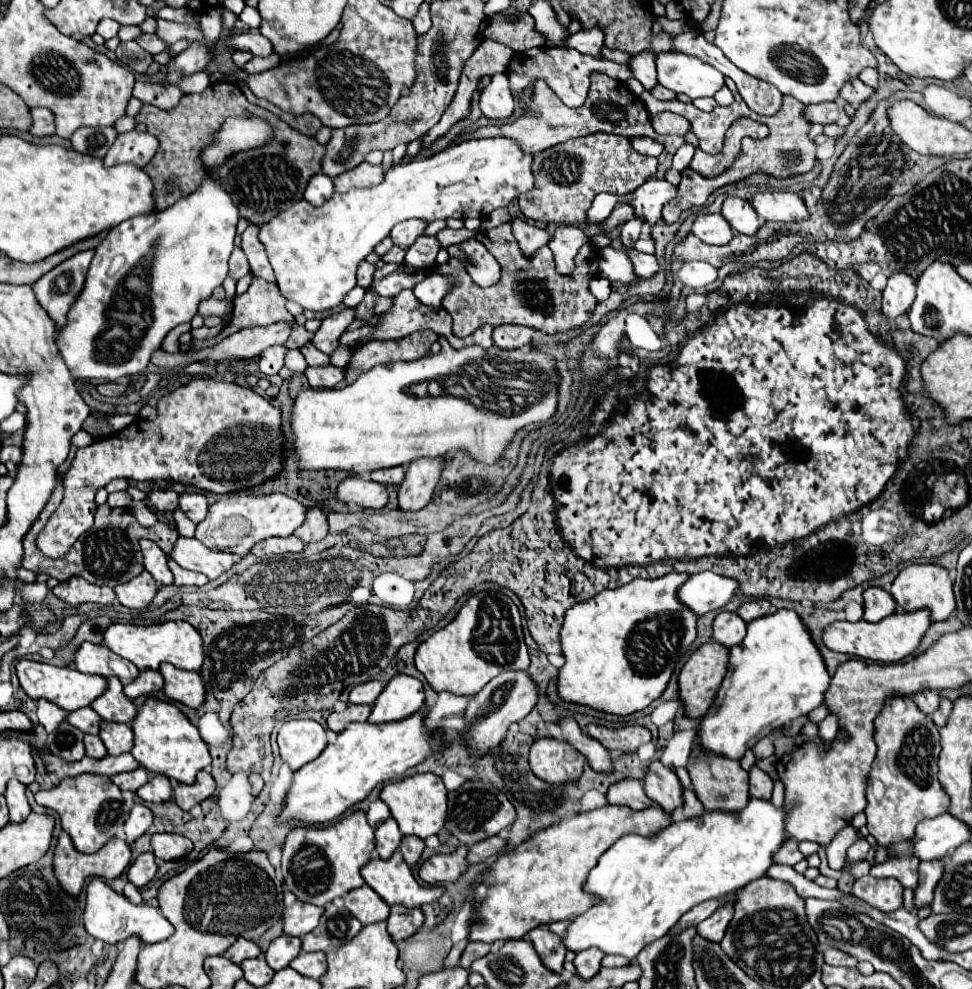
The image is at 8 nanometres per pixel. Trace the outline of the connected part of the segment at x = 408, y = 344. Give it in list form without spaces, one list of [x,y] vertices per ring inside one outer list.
[[[432,330],[416,332],[400,340],[370,340],[354,348],[345,377],[356,380],[360,374],[368,372],[376,364],[392,364],[400,360],[418,360],[428,354],[432,342],[438,340],[438,334]]]

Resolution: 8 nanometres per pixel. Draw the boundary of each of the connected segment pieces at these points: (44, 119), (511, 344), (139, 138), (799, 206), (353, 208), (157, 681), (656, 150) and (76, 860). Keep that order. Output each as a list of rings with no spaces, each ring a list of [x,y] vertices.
[[[30,108],[32,114],[32,126],[30,126],[30,134],[34,136],[48,136],[54,134],[54,114],[48,112],[46,108]]]
[[[496,326],[494,328],[494,344],[498,348],[504,348],[504,350],[516,350],[516,348],[522,348],[522,346],[528,346],[532,342],[532,328],[528,326]]]
[[[132,130],[126,134],[118,134],[116,142],[104,156],[104,166],[116,166],[128,162],[144,168],[148,160],[156,154],[156,150],[158,150],[158,140],[148,132]]]
[[[758,192],[754,194],[750,204],[764,220],[794,222],[808,218],[804,200],[796,192]]]
[[[484,138],[468,140],[460,146],[442,150],[426,160],[414,160],[410,164],[392,166],[384,182],[370,188],[354,188],[344,194],[334,192],[322,208],[314,208],[310,202],[300,200],[292,210],[278,214],[266,222],[260,230],[260,242],[266,246],[270,264],[276,274],[278,288],[286,300],[300,304],[306,310],[328,310],[342,304],[346,292],[356,286],[358,264],[374,250],[374,246],[384,240],[392,226],[412,218],[434,222],[440,218],[486,218],[490,212],[508,206],[512,198],[528,192],[534,186],[534,176],[530,170],[532,156],[524,154],[514,140],[506,138]]]
[[[142,670],[140,678],[136,678],[136,682],[130,682],[124,686],[124,694],[134,700],[138,696],[158,692],[162,688],[162,684],[164,684],[164,680],[158,670]]]
[[[638,136],[638,138],[630,138],[630,144],[636,152],[640,154],[646,154],[646,156],[660,156],[664,146],[652,138],[646,138],[646,136]]]
[[[62,832],[62,834],[58,836],[58,844],[56,844],[56,848],[54,848],[56,878],[58,878],[60,886],[62,886],[68,894],[78,896],[80,890],[82,890],[82,886],[84,886],[84,882],[86,882],[88,878],[92,878],[92,876],[98,876],[98,878],[104,878],[104,880],[118,878],[118,876],[128,868],[130,856],[132,856],[130,844],[124,842],[122,838],[112,838],[112,840],[108,840],[108,842],[106,842],[98,852],[94,852],[94,854],[80,854],[80,852],[74,848],[70,836],[68,836],[66,832]]]

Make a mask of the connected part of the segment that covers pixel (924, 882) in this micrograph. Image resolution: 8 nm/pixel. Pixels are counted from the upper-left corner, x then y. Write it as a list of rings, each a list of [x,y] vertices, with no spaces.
[[[944,860],[920,862],[920,884],[914,892],[916,894],[916,908],[932,902],[932,894],[936,890],[936,884],[940,882],[942,874],[944,874]]]

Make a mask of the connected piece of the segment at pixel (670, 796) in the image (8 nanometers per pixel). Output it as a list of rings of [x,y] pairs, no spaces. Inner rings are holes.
[[[654,760],[648,766],[642,784],[648,798],[660,804],[666,812],[672,812],[674,808],[682,806],[682,784],[674,770],[666,768],[660,760]]]

